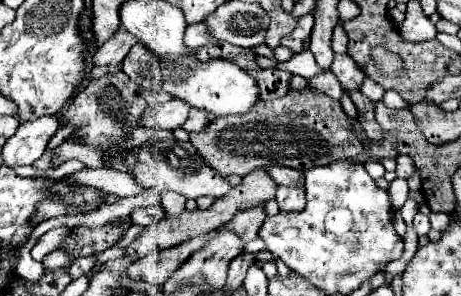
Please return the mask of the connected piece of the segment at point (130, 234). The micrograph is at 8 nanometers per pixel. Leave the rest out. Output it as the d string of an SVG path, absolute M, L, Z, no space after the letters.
M134 224L134 226L130 226L130 230L126 230L124 234L122 234L122 238L114 244L114 246L130 246L130 242L134 242L136 238L138 238L138 234L142 234L142 230L144 230L144 226L138 226L138 224Z

